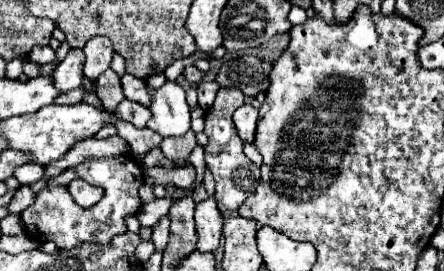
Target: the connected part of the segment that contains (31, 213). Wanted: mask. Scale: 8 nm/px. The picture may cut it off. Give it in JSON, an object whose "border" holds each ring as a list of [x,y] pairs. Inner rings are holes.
{"border":[[[108,156],[108,158],[86,158],[82,164],[74,168],[66,168],[62,174],[52,178],[50,186],[44,188],[36,202],[22,212],[22,222],[26,226],[26,232],[30,238],[36,238],[38,242],[52,240],[58,248],[78,248],[80,244],[96,244],[96,246],[108,246],[112,236],[126,232],[126,218],[134,216],[138,208],[142,206],[138,188],[144,184],[144,172],[138,160],[128,156]],[[74,178],[84,178],[86,182],[92,182],[100,188],[104,188],[104,198],[94,204],[92,208],[80,208],[70,192],[68,184]]]}

